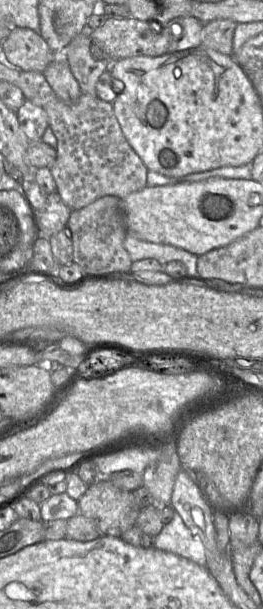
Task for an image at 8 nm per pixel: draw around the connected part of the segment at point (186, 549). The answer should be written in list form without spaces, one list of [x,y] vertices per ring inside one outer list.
[[[177,511],[154,539],[156,549],[174,553],[206,567],[206,551],[201,539],[192,534]]]

